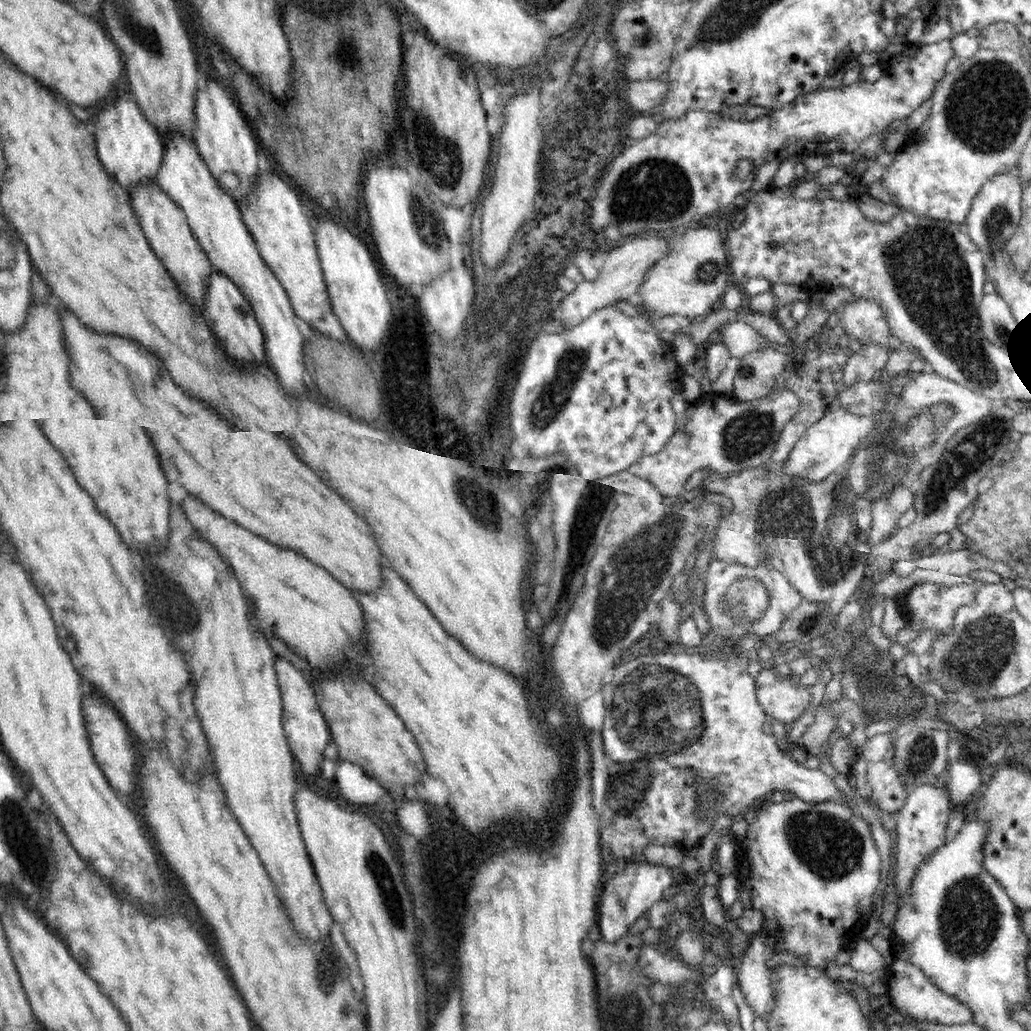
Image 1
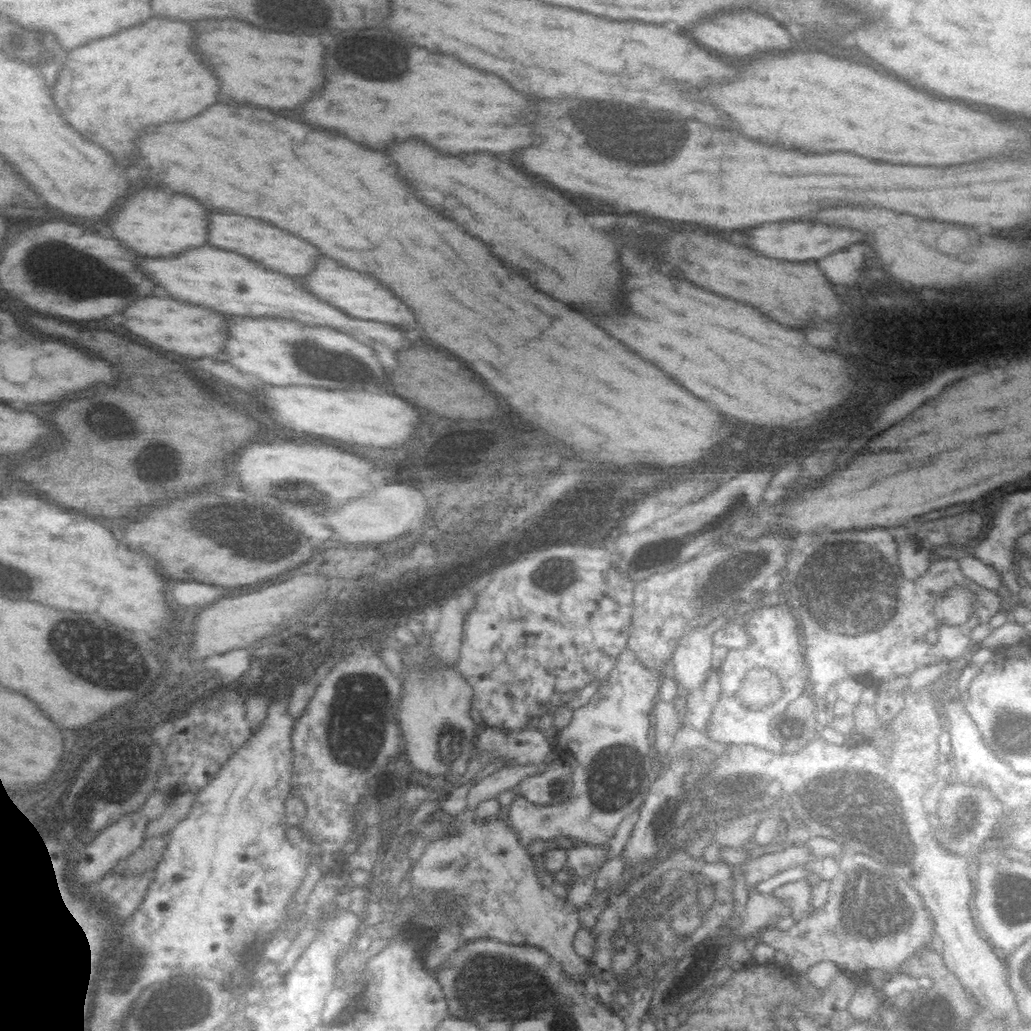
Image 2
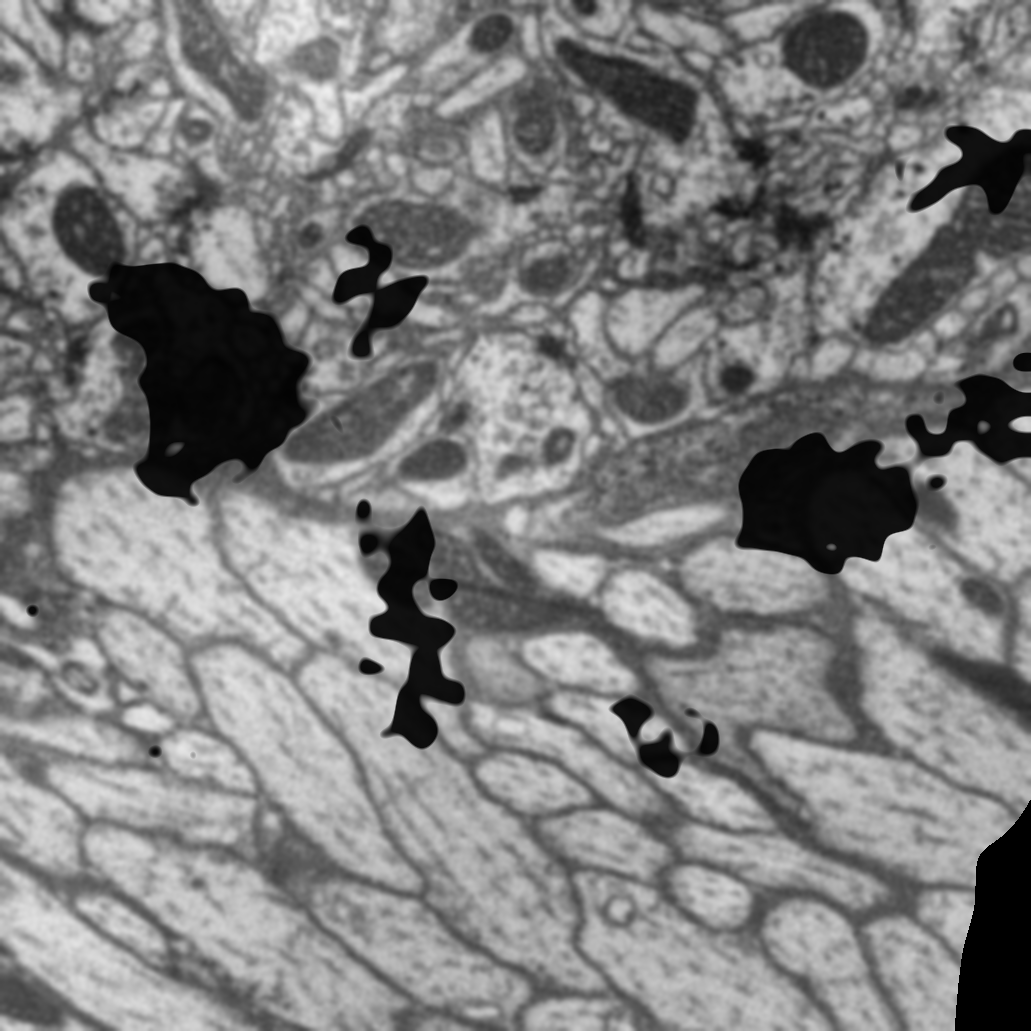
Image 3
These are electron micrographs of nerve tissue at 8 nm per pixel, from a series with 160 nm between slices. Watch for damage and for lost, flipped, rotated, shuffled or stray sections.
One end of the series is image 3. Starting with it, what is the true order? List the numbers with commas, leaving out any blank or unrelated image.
3, 1, 2

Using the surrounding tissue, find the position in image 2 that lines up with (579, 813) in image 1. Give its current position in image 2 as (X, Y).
(931, 491)

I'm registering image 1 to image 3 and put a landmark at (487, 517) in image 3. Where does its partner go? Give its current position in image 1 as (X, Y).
(505, 420)

